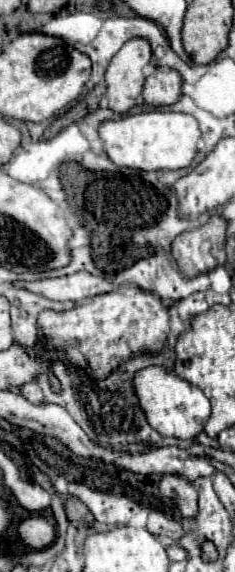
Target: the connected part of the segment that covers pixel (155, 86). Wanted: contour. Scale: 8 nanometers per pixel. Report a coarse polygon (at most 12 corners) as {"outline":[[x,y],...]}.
{"outline":[[157,67],[145,79],[145,103],[173,105],[183,79],[175,69]]}

